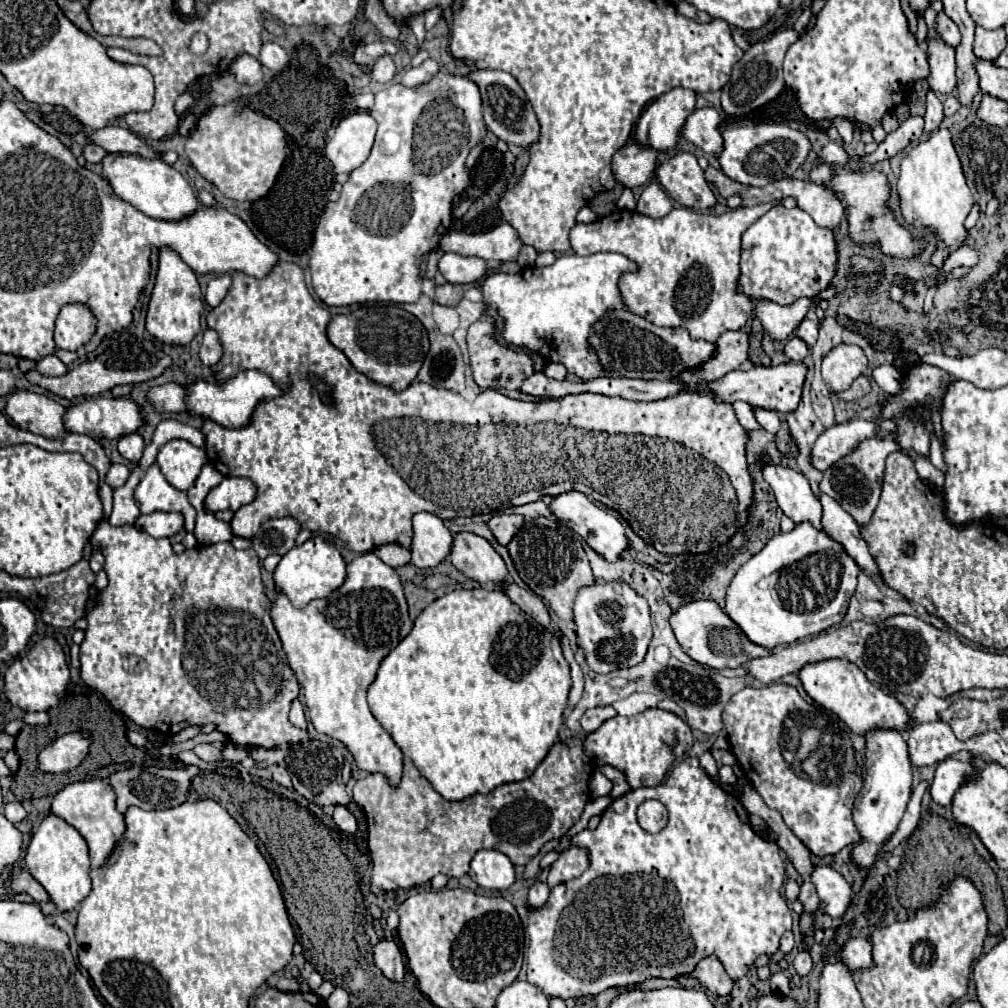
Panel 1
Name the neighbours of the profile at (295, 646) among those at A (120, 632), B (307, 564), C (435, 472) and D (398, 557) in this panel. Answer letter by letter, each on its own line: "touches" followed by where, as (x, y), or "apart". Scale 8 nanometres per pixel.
A: touches (282, 647)
B: touches (318, 598)
C: touches (364, 552)
D: touches (384, 561)

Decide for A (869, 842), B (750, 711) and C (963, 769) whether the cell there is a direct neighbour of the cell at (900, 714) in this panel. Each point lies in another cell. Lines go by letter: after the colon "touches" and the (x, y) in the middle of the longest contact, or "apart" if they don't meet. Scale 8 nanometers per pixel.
A: touches (883, 729)
B: touches (830, 711)
C: apart

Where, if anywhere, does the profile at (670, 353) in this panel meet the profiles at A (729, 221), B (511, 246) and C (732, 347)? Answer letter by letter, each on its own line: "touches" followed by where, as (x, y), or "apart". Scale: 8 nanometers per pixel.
A: touches (667, 326)
B: apart
C: touches (700, 365)

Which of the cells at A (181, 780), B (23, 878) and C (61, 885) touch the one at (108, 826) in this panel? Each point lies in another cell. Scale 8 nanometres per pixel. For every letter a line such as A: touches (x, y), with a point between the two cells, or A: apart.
A: touches (115, 797)
B: apart
C: touches (79, 832)

